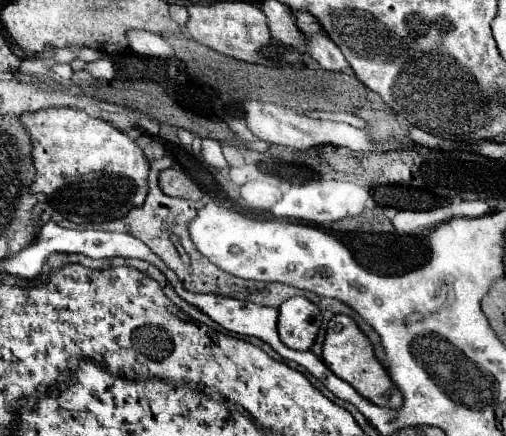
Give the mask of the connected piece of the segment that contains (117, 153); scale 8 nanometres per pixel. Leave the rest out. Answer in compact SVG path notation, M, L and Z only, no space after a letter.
M48 108L24 112L22 126L32 138L36 168L32 194L48 194L48 204L76 224L122 218L130 208L142 206L148 194L148 160L140 146L112 124L74 108Z

